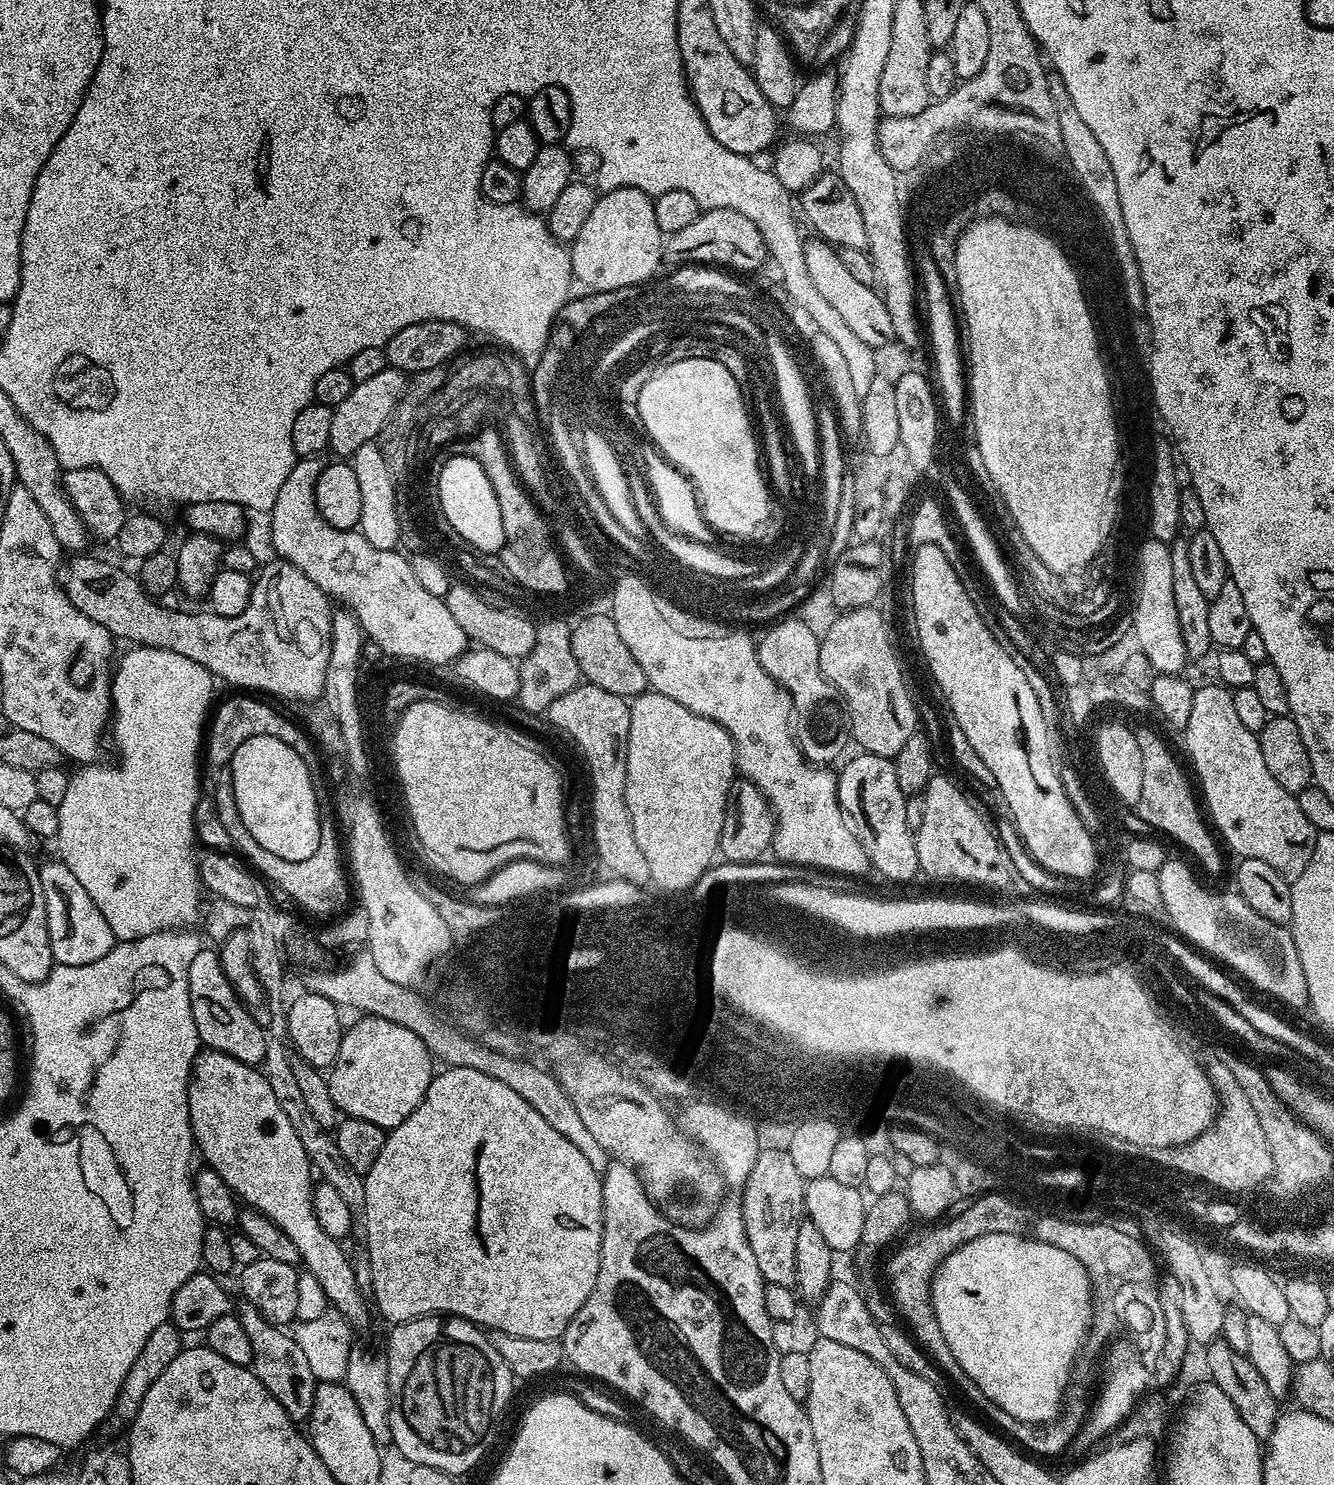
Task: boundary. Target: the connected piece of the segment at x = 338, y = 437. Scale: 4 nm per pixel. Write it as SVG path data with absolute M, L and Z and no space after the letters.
M386 367L378 370L378 374L373 374L371 378L366 378L366 382L353 383L350 395L332 409L329 449L340 455L337 457L351 458L358 446L373 443L379 437L390 414L394 414L394 406L398 406L408 381L409 377L405 373L396 368Z

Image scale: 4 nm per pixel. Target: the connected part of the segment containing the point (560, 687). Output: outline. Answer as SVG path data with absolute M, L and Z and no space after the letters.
M548 620L537 627L534 650L530 650L530 654L526 654L518 664L520 681L516 700L526 711L547 713L554 698L562 698L562 694L581 683L578 662L571 649L571 634L572 628L564 620Z

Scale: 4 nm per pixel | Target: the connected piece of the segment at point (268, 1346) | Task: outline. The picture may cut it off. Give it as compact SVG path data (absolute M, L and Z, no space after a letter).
M240 1298L234 1304L235 1315L239 1316L242 1322L242 1330L246 1330L246 1335L250 1337L250 1350L252 1351L251 1370L258 1378L258 1382L262 1382L262 1386L266 1386L266 1390L270 1390L270 1394L274 1394L274 1398L278 1398L278 1406L282 1406L282 1410L286 1410L286 1414L292 1420L297 1422L307 1421L312 1406L316 1401L317 1379L314 1370L310 1370L310 1366L306 1363L306 1357L299 1348L295 1335L288 1336L283 1327L279 1324L272 1324L266 1318L262 1318L262 1314L258 1314L258 1310L254 1310L254 1306L249 1300Z

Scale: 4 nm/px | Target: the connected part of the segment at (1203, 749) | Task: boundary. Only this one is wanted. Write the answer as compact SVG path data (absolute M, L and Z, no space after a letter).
M1219 682L1197 687L1194 691L1190 718L1182 730L1182 736L1184 736L1184 748L1192 759L1191 771L1194 776L1196 771L1196 776L1200 779L1199 791L1202 793L1207 815L1219 839L1225 845L1228 843L1237 852L1237 857L1258 858L1258 862L1266 862L1269 866L1274 866L1274 870L1278 870L1278 874L1282 874L1282 878L1290 882L1302 878L1302 870L1306 870L1314 854L1317 830L1314 826L1310 826L1306 814L1302 814L1302 806L1298 806L1296 796L1282 790L1282 786L1278 786L1278 781L1270 775L1266 761L1262 758L1259 735L1246 730L1246 725L1238 718L1238 713L1234 711L1232 692Z

